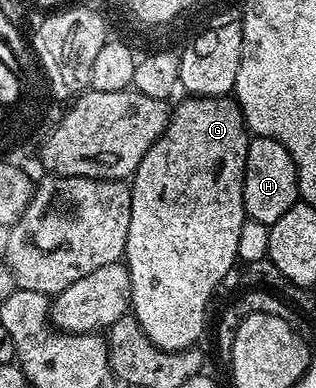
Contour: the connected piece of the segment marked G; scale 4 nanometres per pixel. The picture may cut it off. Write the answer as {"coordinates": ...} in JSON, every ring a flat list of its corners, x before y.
{"coordinates":[[200,95,186,97,186,100,177,108,171,110,170,120,164,129,164,133,144,153,140,165,134,170,132,182,129,184,132,197,132,221,128,221,128,241,124,262,130,274,130,305,132,314,142,327,142,332,152,340,156,346,165,351,183,351,186,347,195,346,199,342,202,330,206,327,206,306,214,299,214,290,220,285,224,273,235,270,238,254,236,244,240,237,240,225,247,219,244,201,242,200,242,186,244,185,244,173,246,172,246,154,251,136,248,134,246,121,242,117,242,110,237,102,230,97,217,95]]}

